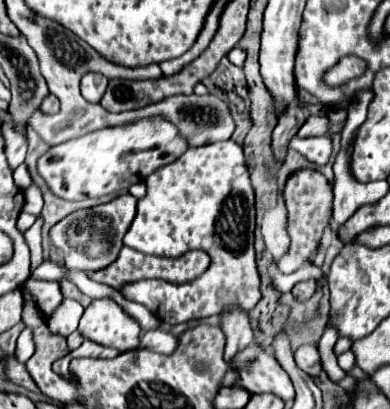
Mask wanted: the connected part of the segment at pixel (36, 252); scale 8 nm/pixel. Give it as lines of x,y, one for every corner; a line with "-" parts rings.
39,216
37,222
27,232
23,232
23,238
31,250
31,272
43,262
43,256
41,256
41,224
43,224
43,220

